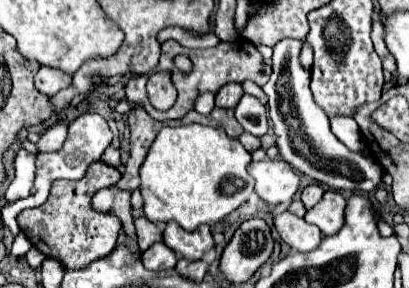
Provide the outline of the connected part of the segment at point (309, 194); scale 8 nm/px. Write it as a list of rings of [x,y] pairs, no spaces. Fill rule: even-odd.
[[[308,185],[304,191],[302,191],[302,203],[306,209],[312,209],[324,195],[324,189],[320,185]]]

